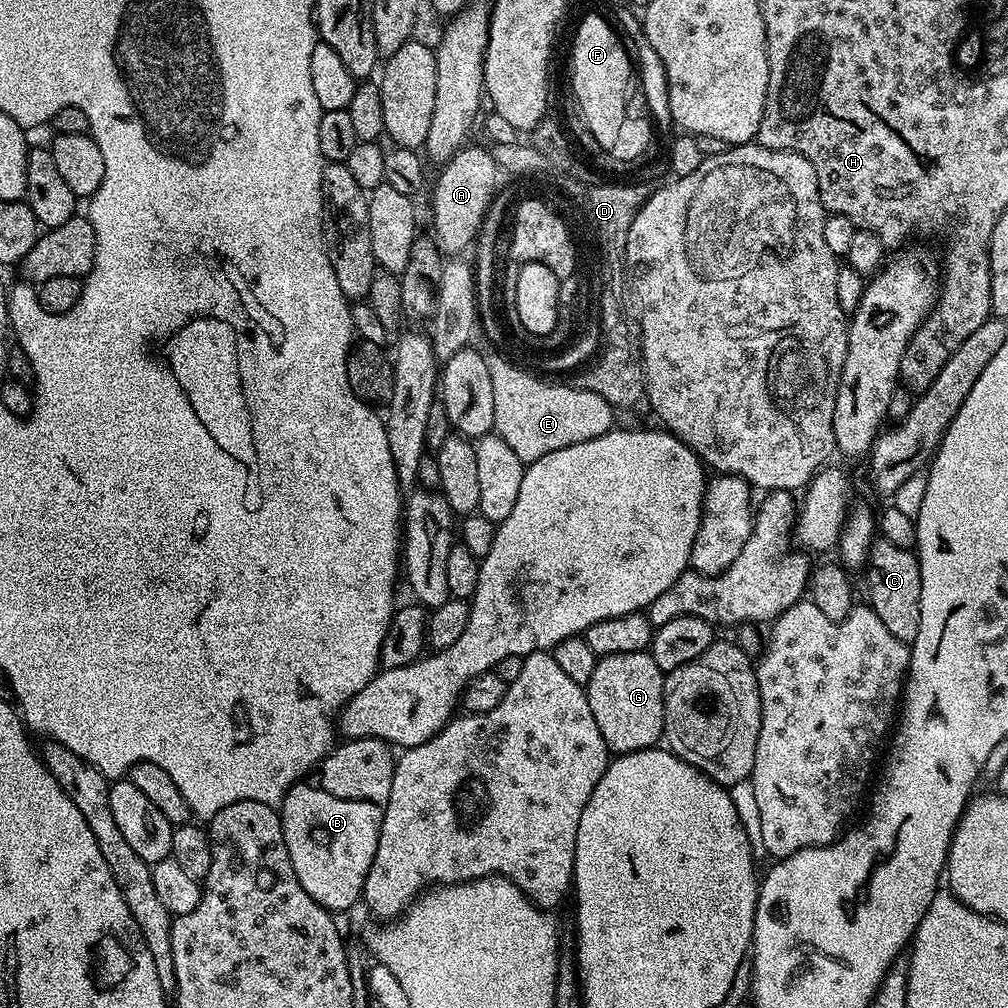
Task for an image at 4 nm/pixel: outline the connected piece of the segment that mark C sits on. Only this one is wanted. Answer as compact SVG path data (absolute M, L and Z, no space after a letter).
M883 538L872 541L872 548L868 552L868 600L867 603L882 618L886 630L894 634L906 645L918 638L918 630L922 622L920 599L922 598L922 574L917 553L911 548L894 546L894 542Z

